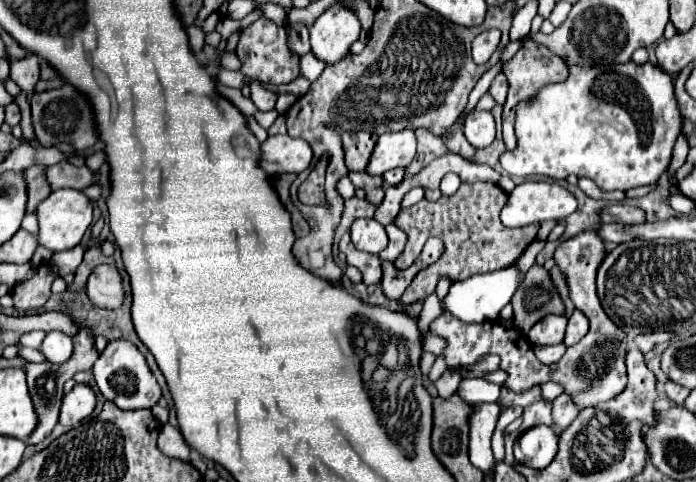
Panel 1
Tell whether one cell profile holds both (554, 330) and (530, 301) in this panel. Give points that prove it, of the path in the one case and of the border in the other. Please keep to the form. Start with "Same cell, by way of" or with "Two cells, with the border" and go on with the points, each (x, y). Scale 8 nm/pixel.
Two cells, with the border (527, 335), (528, 332), (532, 329), (532, 326), (534, 326), (536, 322), (539, 322), (542, 318), (544, 318), (544, 316), (564, 315)

